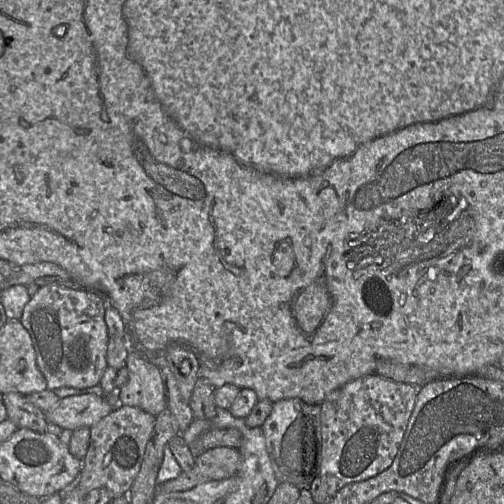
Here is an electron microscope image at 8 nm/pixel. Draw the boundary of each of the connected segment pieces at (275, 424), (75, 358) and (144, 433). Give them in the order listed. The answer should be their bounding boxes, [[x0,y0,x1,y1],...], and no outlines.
[[261,398,322,490],[19,284,109,390],[77,405,154,497]]

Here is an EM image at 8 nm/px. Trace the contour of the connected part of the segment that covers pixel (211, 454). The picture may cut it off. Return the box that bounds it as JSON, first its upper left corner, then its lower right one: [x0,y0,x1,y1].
[160,446,241,493]

